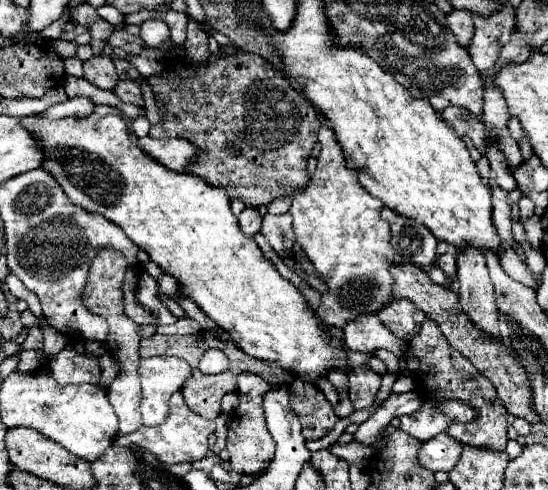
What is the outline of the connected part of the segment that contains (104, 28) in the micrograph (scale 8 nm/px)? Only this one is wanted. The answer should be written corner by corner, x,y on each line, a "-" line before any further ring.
96,20
96,22
90,24
90,30
92,30
92,42
90,42
92,50
94,50
94,54
100,54
104,44
106,44
108,34
112,34
114,28
108,22
104,22
104,20

